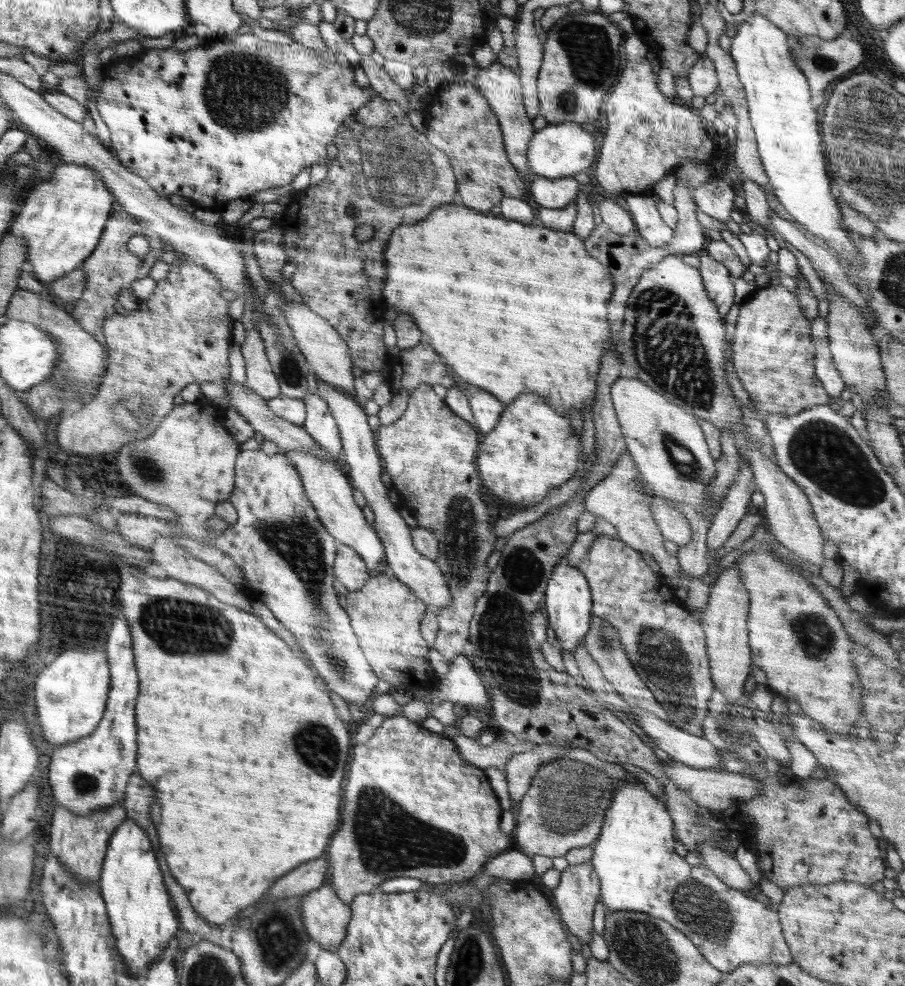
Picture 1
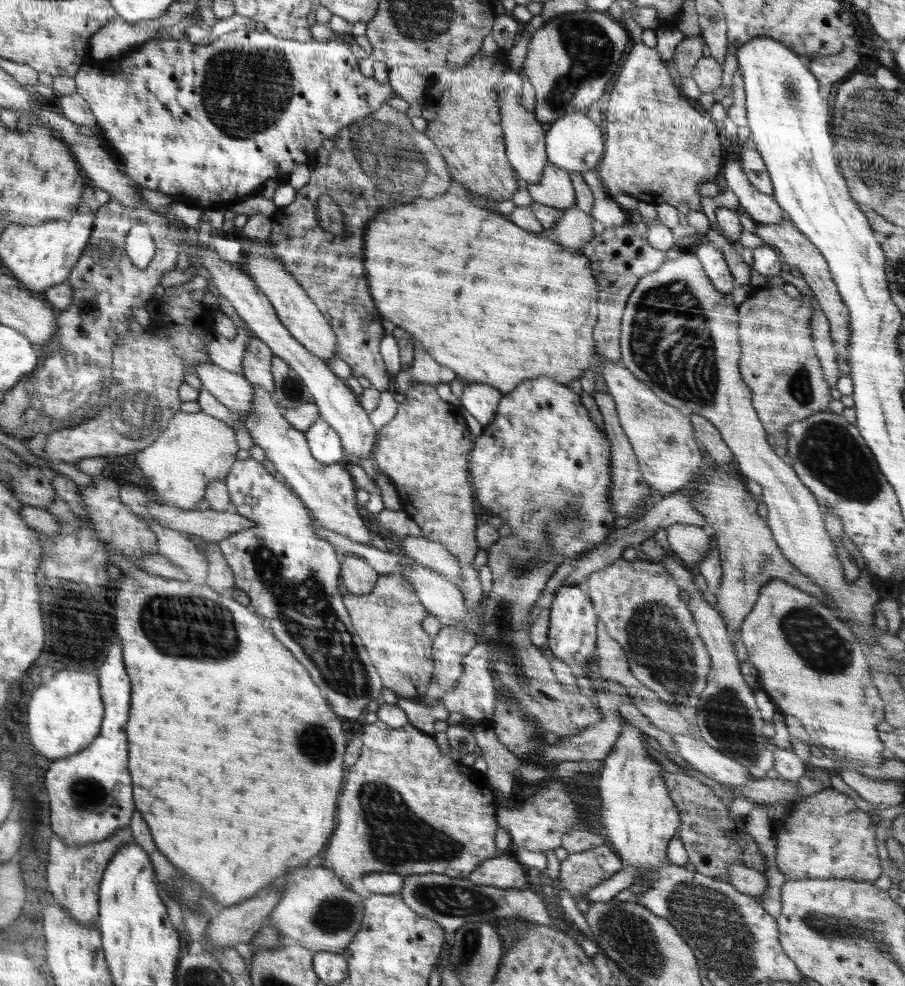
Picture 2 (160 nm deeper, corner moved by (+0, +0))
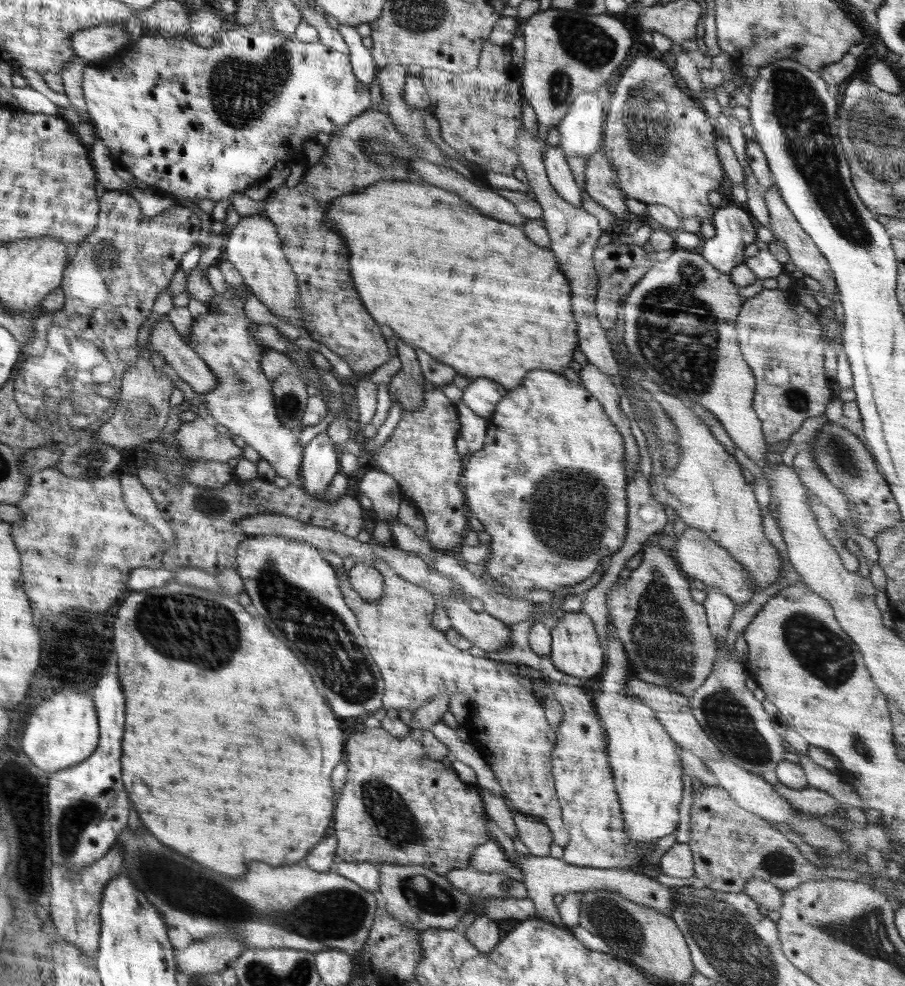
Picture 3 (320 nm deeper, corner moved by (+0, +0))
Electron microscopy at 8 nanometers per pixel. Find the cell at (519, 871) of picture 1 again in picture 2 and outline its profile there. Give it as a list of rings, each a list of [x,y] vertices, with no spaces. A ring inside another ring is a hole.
[[[510,852],[485,860],[467,878],[474,884],[504,889],[524,889],[528,887],[526,869]]]

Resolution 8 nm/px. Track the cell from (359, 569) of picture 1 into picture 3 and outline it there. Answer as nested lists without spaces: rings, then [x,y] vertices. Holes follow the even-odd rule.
[[[358,560],[347,572],[351,587],[362,599],[374,602],[383,597],[384,579],[380,571],[370,563]]]

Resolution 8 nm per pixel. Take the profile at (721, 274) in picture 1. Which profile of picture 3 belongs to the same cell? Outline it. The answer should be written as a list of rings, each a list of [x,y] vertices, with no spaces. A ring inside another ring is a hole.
[[[722,205],[715,209],[712,218],[715,236],[708,240],[702,240],[699,247],[700,253],[717,271],[729,275],[732,269],[745,261],[744,249],[757,240],[756,226],[752,224],[752,218],[742,206]]]

